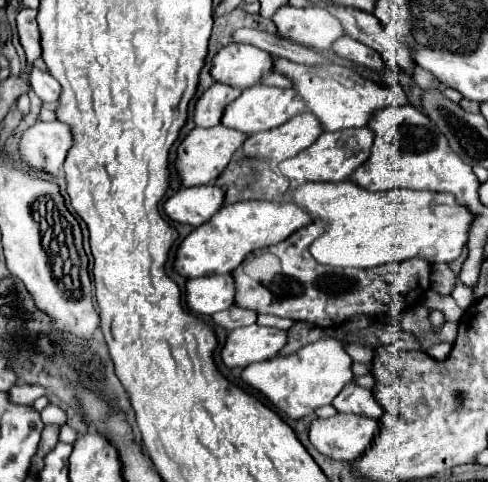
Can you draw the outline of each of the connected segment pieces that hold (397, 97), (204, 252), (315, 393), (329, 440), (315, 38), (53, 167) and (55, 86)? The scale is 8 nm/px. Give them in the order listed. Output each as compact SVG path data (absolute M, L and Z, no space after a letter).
M270 55L270 57L274 63L274 71L282 73L284 77L288 77L292 81L294 89L306 101L308 109L316 115L316 119L320 121L324 131L342 131L342 129L350 129L350 127L364 127L364 125L368 125L374 109L384 109L390 105L406 103L406 95L400 89L400 85L394 85L394 87L376 85L376 83L360 77L350 67L322 63L322 65L316 65L316 77L312 77L312 71L308 65L292 63L288 59L274 57L274 55Z
M240 201L224 205L210 221L192 229L192 233L178 245L174 271L186 279L232 273L248 257L248 253L284 241L310 221L310 215L292 201Z
M328 329L324 337L310 343L286 357L274 357L262 363L252 363L242 371L242 381L260 391L274 407L286 413L290 419L302 419L314 413L316 407L330 405L332 399L342 391L346 381L352 379L352 359L346 355L342 341Z
M338 413L330 419L312 421L310 443L326 457L354 461L374 443L374 431L378 431L378 419Z
M284 5L274 13L274 23L280 37L324 53L332 53L334 39L344 35L342 23L320 7Z
M60 121L36 123L20 137L20 161L32 169L58 177L66 151L72 145L70 127Z
M36 67L30 71L30 87L42 101L56 101L60 95L60 83L50 73Z

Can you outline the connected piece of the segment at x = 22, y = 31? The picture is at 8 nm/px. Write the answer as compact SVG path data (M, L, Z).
M22 9L16 17L16 27L18 27L20 45L26 51L28 71L30 71L32 61L36 57L40 57L40 33L38 33L38 25L36 25L36 11L34 9Z

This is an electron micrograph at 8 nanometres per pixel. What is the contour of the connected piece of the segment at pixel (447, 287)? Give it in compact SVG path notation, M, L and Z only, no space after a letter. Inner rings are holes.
M440 263L440 265L432 265L432 287L438 293L452 293L454 283L456 283L456 275L450 271L448 265Z

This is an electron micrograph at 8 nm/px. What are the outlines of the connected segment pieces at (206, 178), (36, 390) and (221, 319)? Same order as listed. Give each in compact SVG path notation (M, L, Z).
M224 125L212 127L212 129L192 129L184 141L178 147L178 155L176 155L176 171L180 177L180 185L182 187L194 187L194 185L208 185L214 183L218 179L218 175L226 169L226 165L230 163L234 151L246 141L248 135L236 131L236 129L228 129Z
M17 384L8 393L10 393L10 401L14 401L14 403L32 405L32 401L38 399L38 397L42 397L46 393L46 389L38 387L38 385Z
M230 307L230 309L224 309L220 313L214 313L214 323L222 329L238 329L238 327L244 327L244 325L250 325L256 321L256 313L248 311L248 309L242 309L242 307Z

